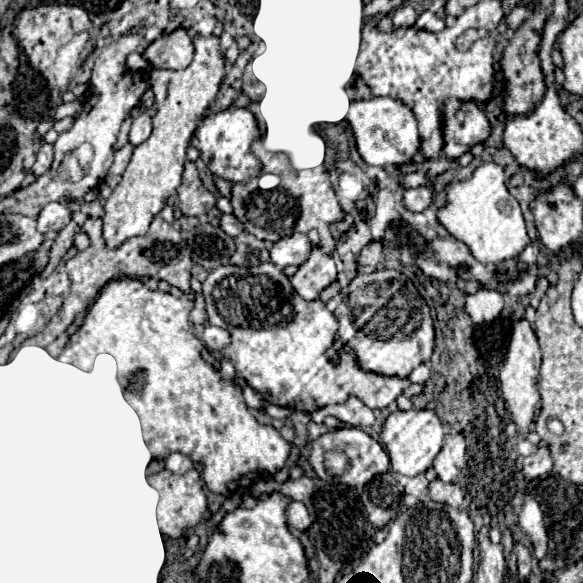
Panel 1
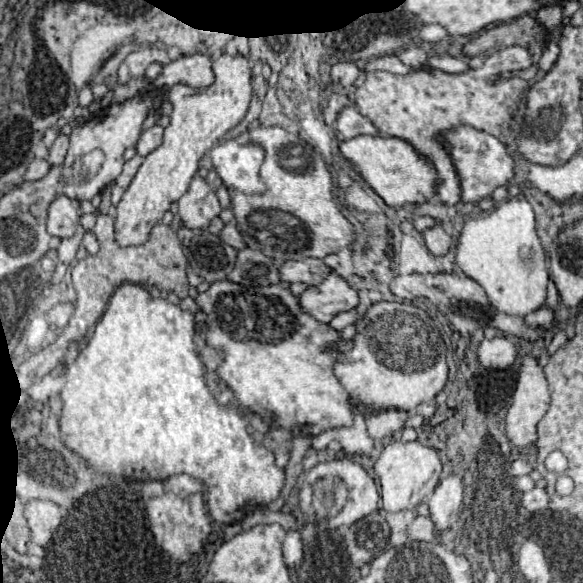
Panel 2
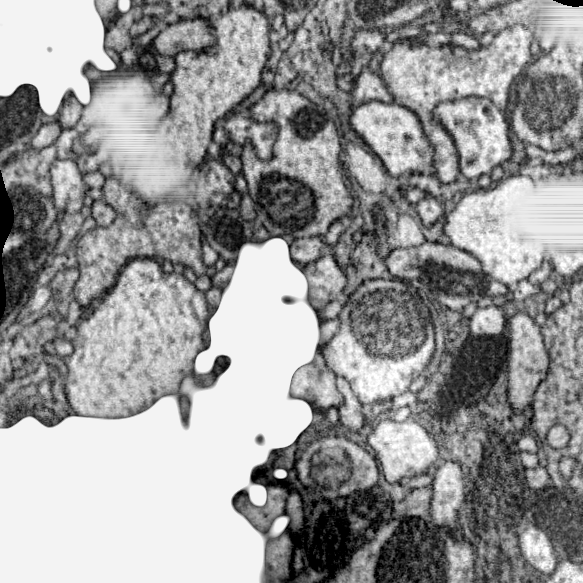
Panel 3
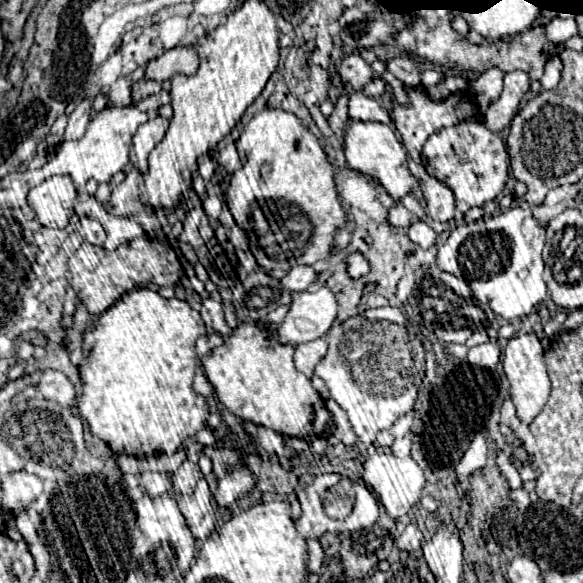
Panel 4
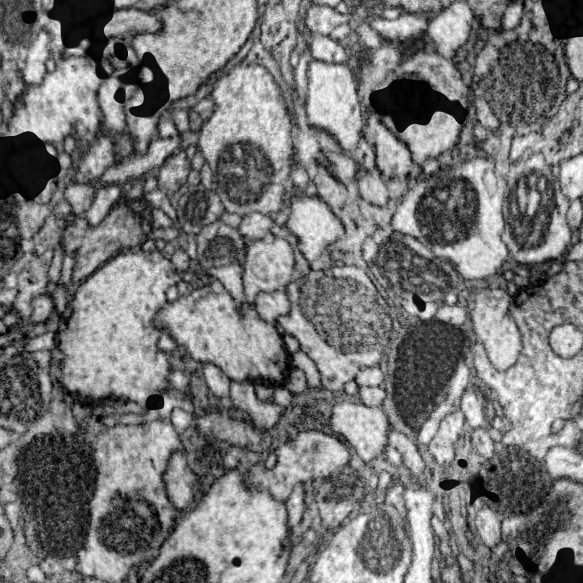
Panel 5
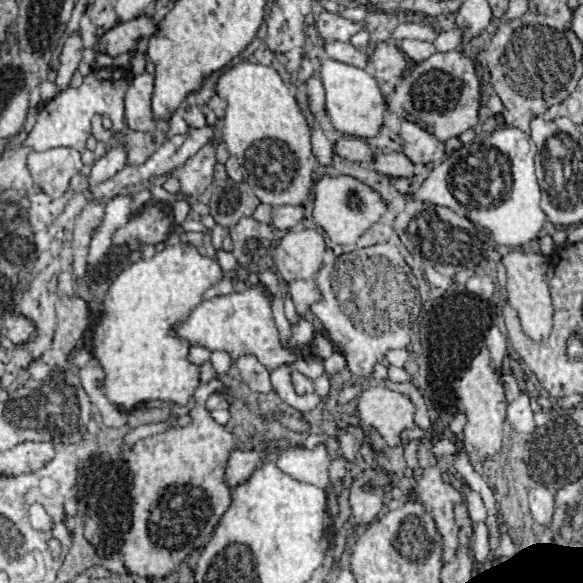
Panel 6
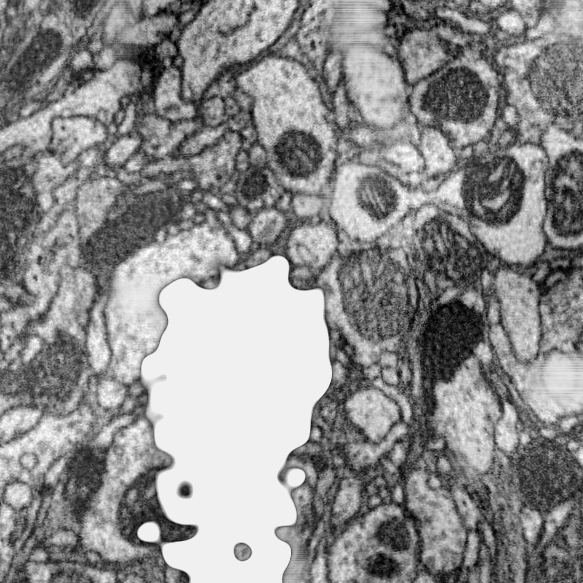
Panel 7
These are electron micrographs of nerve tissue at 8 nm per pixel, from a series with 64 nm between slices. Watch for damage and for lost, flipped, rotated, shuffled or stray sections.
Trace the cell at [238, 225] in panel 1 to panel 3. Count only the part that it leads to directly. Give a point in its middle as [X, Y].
[247, 209]

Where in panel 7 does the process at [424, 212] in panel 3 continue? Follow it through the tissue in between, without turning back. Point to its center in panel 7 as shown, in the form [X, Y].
[401, 152]

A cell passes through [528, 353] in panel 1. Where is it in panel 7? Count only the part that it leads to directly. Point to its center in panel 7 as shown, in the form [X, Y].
[519, 297]

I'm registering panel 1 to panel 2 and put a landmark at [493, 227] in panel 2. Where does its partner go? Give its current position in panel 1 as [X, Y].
[468, 181]

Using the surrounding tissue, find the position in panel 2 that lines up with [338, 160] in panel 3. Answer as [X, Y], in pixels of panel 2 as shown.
[325, 190]

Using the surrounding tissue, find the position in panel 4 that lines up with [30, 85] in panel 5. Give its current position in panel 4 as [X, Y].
[70, 133]

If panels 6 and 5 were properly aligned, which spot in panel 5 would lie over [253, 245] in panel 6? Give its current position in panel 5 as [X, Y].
[215, 247]

